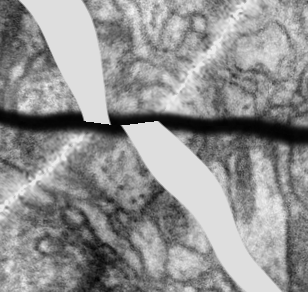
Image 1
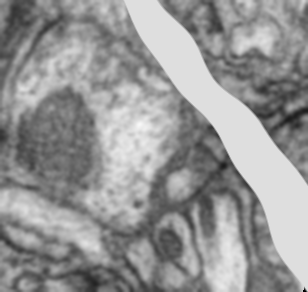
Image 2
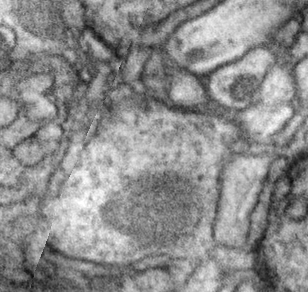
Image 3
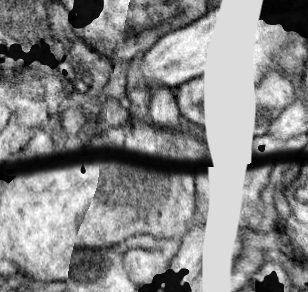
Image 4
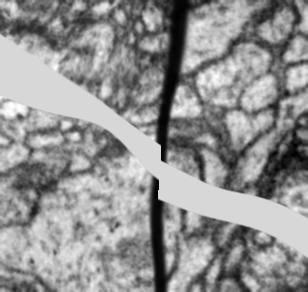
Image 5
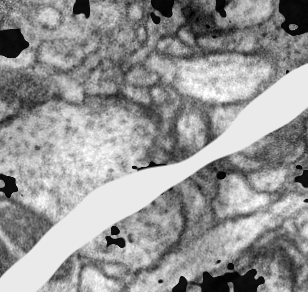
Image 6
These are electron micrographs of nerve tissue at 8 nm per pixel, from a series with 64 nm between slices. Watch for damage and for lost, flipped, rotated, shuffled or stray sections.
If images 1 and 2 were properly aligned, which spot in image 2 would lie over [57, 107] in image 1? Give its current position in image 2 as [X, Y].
[57, 85]

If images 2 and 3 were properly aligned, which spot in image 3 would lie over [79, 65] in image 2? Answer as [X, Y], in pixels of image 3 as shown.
[82, 206]

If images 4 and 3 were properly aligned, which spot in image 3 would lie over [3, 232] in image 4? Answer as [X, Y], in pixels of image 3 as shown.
[15, 248]

